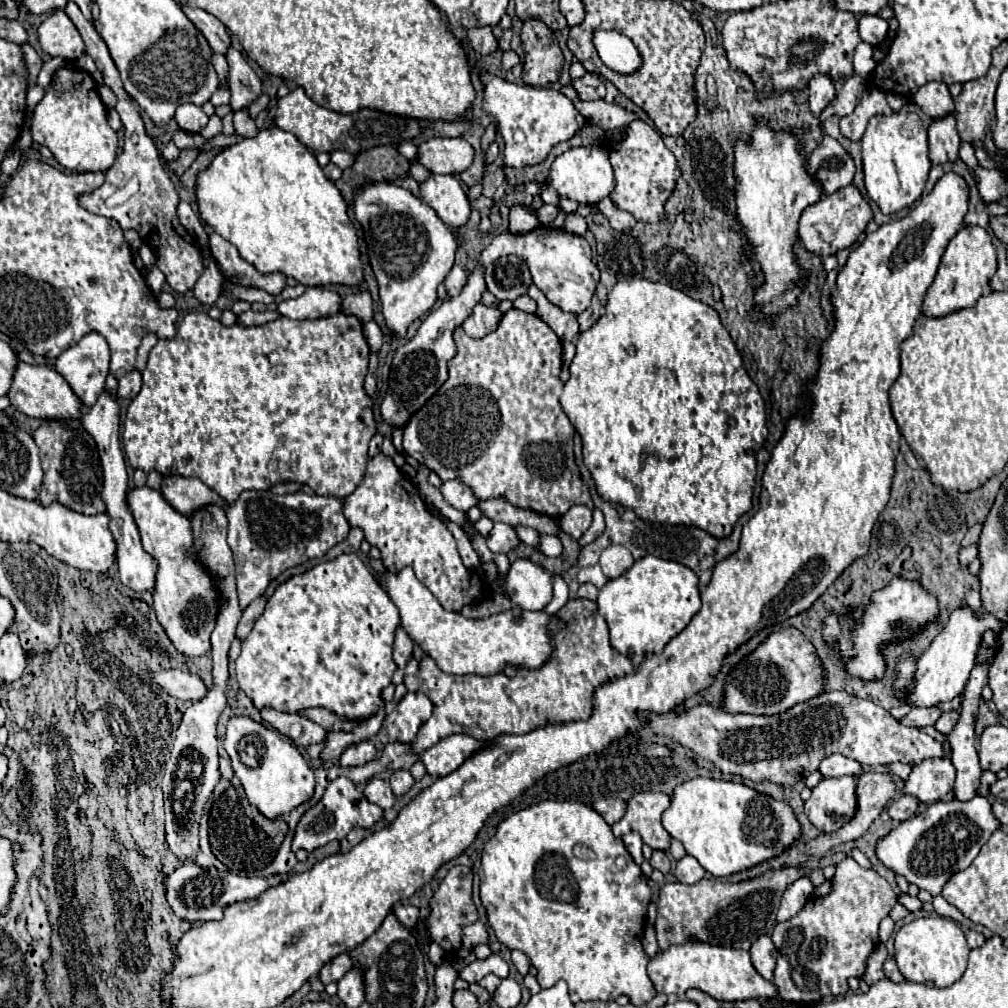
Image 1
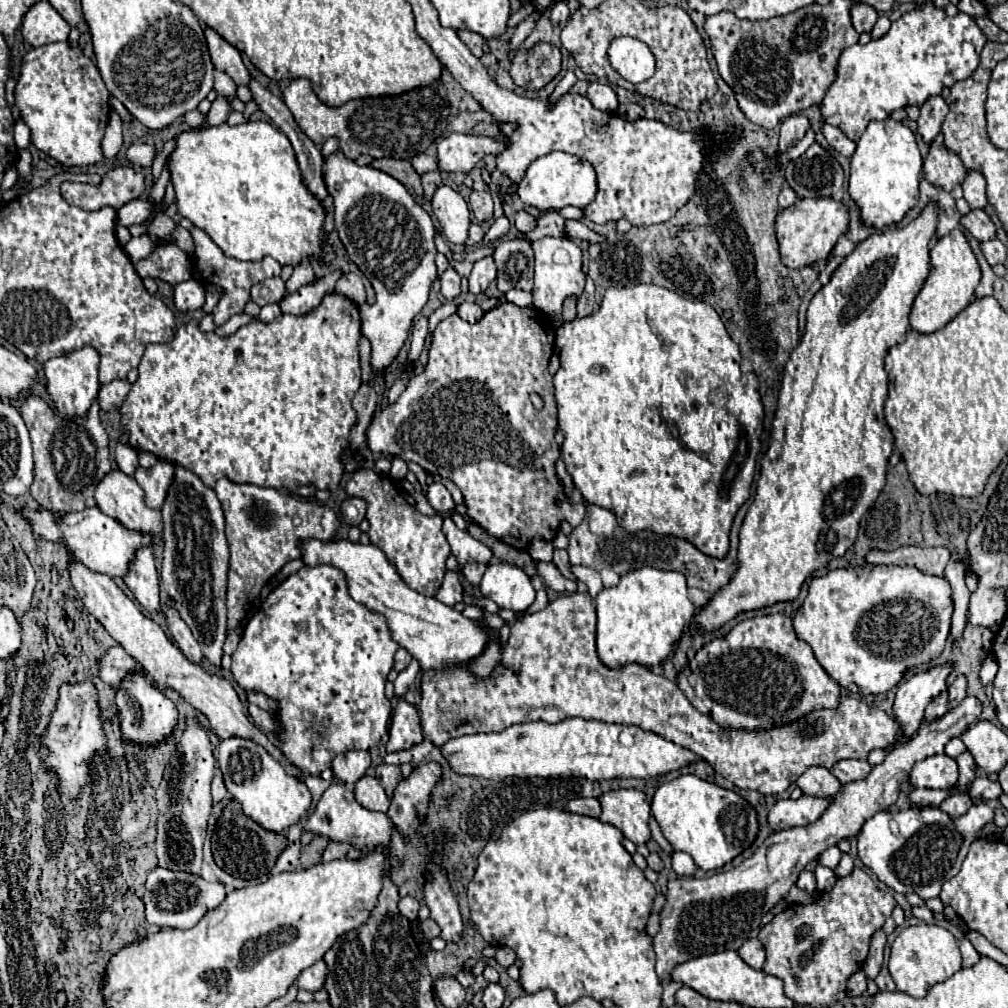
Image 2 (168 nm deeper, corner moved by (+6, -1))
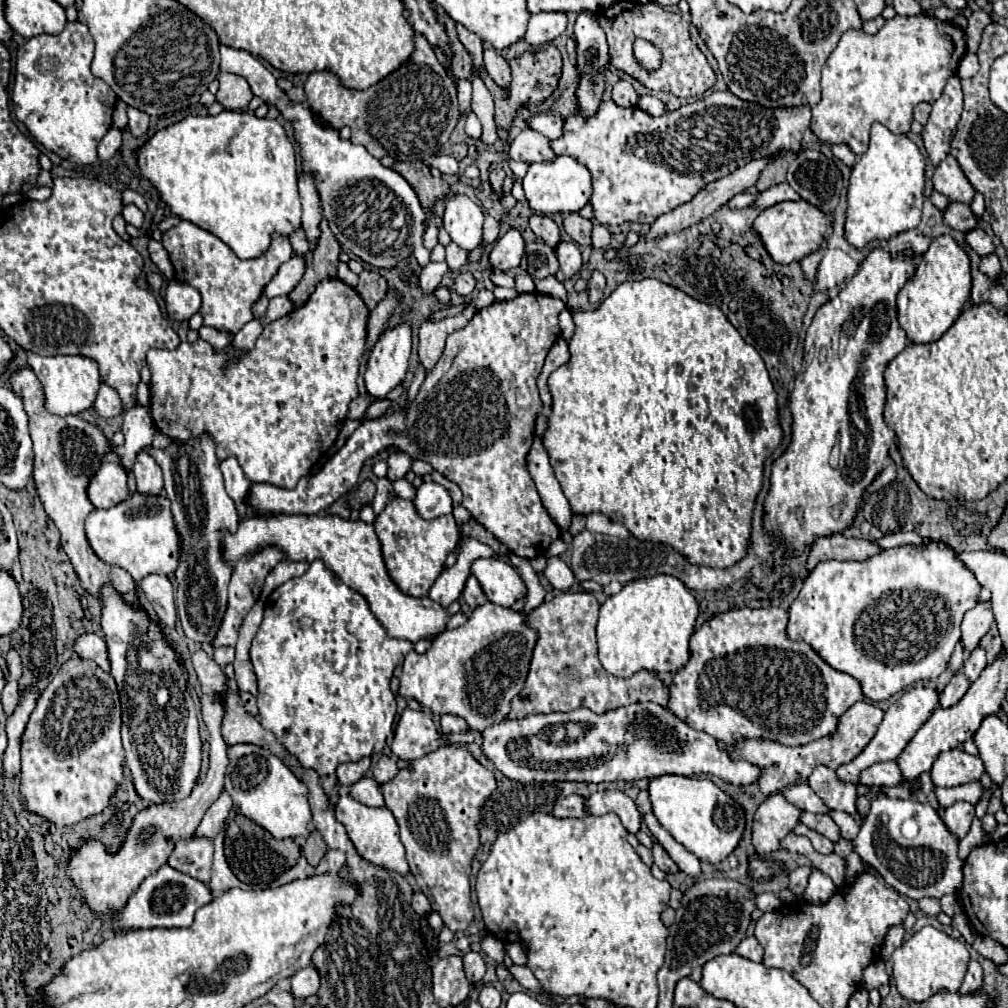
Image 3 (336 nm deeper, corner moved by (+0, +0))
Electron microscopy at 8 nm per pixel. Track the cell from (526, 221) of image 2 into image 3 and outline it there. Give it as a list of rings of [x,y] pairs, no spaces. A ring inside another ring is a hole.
[[[533,214],[529,224],[531,224],[531,230],[535,232],[535,236],[539,240],[543,240],[545,244],[549,244],[551,248],[555,248],[561,242],[561,228],[549,216]]]

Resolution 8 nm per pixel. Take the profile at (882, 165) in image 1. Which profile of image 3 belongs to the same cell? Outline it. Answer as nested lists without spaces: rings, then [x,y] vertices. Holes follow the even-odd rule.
[[[883,124],[871,126],[869,150],[857,158],[849,188],[847,188],[847,214],[845,232],[847,242],[863,250],[871,240],[889,240],[905,230],[911,230],[921,220],[923,208],[923,172],[925,160],[919,148],[907,138],[889,132]]]

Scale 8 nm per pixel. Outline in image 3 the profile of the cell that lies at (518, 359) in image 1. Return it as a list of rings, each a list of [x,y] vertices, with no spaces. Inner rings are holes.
[[[531,292],[519,294],[509,302],[493,302],[491,306],[477,310],[465,328],[447,336],[443,356],[421,384],[419,394],[407,412],[399,410],[377,420],[363,422],[349,436],[345,446],[339,448],[315,476],[305,476],[293,490],[273,484],[251,484],[251,496],[247,496],[247,504],[251,504],[255,512],[263,514],[319,514],[357,484],[359,470],[367,458],[373,458],[383,448],[393,446],[395,450],[407,452],[413,460],[429,462],[447,480],[455,482],[463,492],[461,504],[513,554],[523,558],[545,554],[549,544],[557,540],[561,532],[541,504],[537,488],[529,476],[525,456],[531,448],[535,418],[543,410],[535,382],[541,374],[549,348],[561,334],[557,316],[565,308],[565,302],[559,298]]]

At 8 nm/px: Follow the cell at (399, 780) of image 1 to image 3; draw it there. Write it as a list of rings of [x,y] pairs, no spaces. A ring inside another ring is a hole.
[[[381,756],[381,760],[379,760],[379,762],[375,764],[375,768],[373,768],[375,780],[377,780],[379,784],[383,784],[383,782],[389,782],[395,774],[397,774],[397,764],[395,764],[395,760],[389,758],[389,756]]]

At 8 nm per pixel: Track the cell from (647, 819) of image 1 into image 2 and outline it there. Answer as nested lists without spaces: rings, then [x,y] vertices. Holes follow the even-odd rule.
[[[619,789],[609,791],[599,797],[603,813],[601,821],[615,825],[627,839],[633,843],[647,843],[651,839],[649,819],[651,803],[643,791],[637,789]]]

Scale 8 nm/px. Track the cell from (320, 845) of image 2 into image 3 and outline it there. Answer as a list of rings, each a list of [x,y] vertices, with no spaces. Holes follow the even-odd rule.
[[[313,830],[313,832],[309,834],[305,846],[303,846],[303,854],[305,854],[307,862],[309,862],[311,866],[317,866],[319,860],[325,856],[325,852],[327,852],[325,840],[321,838],[321,834],[319,834],[317,830]]]

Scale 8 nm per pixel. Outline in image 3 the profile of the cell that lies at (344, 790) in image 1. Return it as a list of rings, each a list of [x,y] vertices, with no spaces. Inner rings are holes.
[[[343,794],[343,796],[339,796],[335,814],[337,814],[337,820],[347,828],[347,834],[349,834],[351,842],[355,844],[361,858],[369,860],[375,866],[399,872],[403,876],[409,874],[405,848],[399,840],[399,826],[387,808],[371,808],[371,806],[365,806],[361,802],[353,800],[349,794]]]

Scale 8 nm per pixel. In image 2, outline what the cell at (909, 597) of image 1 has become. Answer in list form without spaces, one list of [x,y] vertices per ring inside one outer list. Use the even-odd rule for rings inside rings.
[[[867,563],[863,567],[835,569],[825,577],[815,577],[803,607],[793,619],[793,627],[797,637],[811,645],[819,665],[841,687],[859,695],[879,695],[895,687],[905,669],[917,667],[943,651],[951,629],[951,613],[951,589],[943,577],[925,575],[915,567]]]

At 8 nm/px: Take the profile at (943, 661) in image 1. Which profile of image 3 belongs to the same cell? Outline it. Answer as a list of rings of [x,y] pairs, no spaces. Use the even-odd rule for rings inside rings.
[[[911,688],[909,692],[903,692],[903,696],[889,706],[889,710],[885,712],[885,718],[883,722],[879,724],[879,730],[877,734],[873,736],[873,740],[867,744],[867,748],[855,756],[855,760],[847,762],[847,764],[841,764],[835,772],[839,776],[839,780],[843,782],[849,782],[849,784],[857,784],[859,780],[859,774],[869,768],[871,764],[877,764],[877,762],[885,762],[885,760],[895,760],[903,748],[909,744],[909,740],[915,736],[915,732],[927,722],[927,718],[931,716],[933,708],[937,706],[939,702],[939,696],[937,696],[937,690],[931,690],[931,688]]]

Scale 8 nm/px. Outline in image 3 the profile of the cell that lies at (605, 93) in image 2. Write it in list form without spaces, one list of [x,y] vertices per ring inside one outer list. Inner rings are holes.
[[[619,80],[613,86],[613,94],[611,96],[613,96],[615,104],[619,104],[619,106],[635,106],[637,100],[639,100],[635,88],[629,82],[625,82],[625,80]]]

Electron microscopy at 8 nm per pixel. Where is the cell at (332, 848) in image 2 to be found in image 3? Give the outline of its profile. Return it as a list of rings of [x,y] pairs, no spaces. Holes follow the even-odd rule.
[[[329,850],[315,868],[315,874],[337,874],[343,866],[345,866],[345,854],[339,850]]]

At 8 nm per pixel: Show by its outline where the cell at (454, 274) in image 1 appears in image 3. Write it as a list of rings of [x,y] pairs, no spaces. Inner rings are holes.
[[[463,270],[455,276],[455,286],[453,290],[459,294],[459,296],[469,296],[473,290],[475,290],[475,278],[469,270]]]

